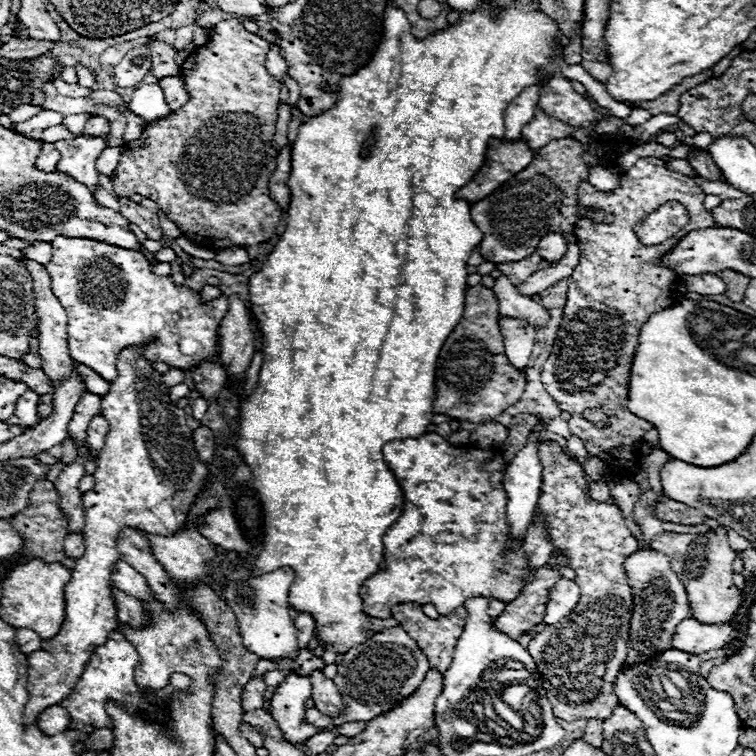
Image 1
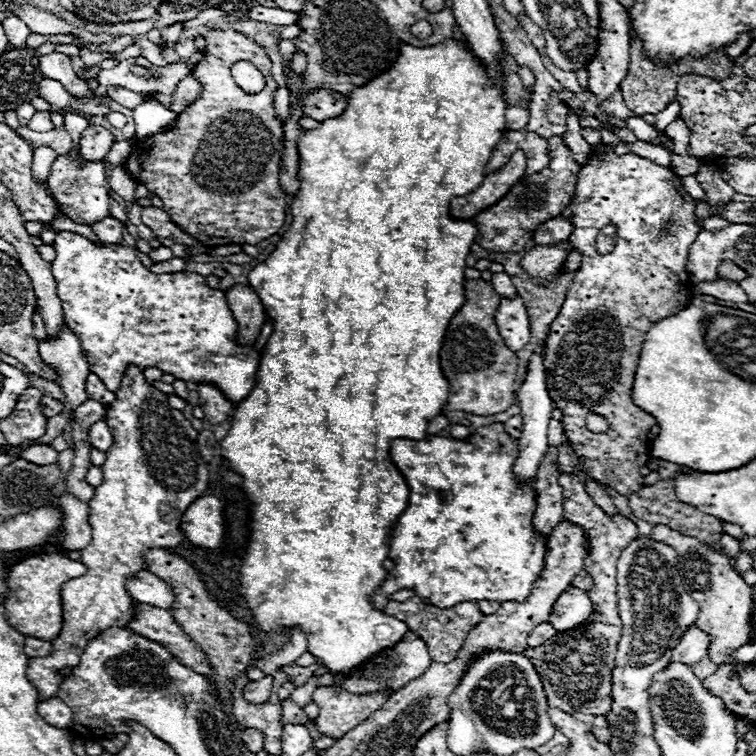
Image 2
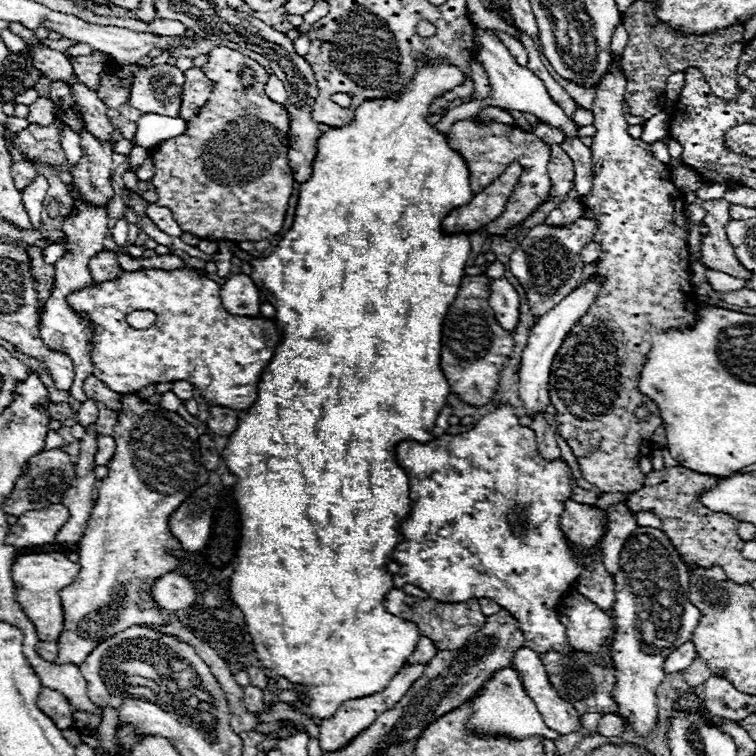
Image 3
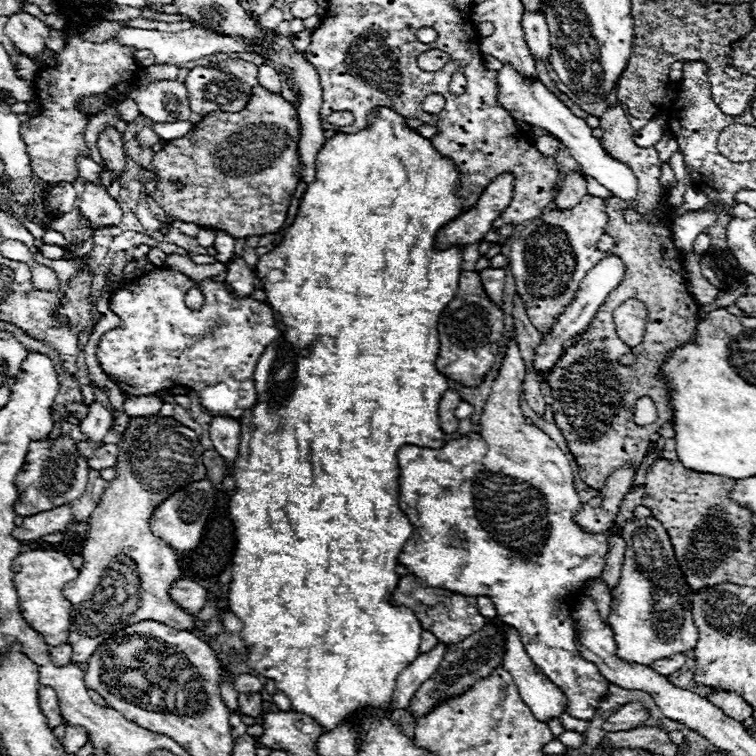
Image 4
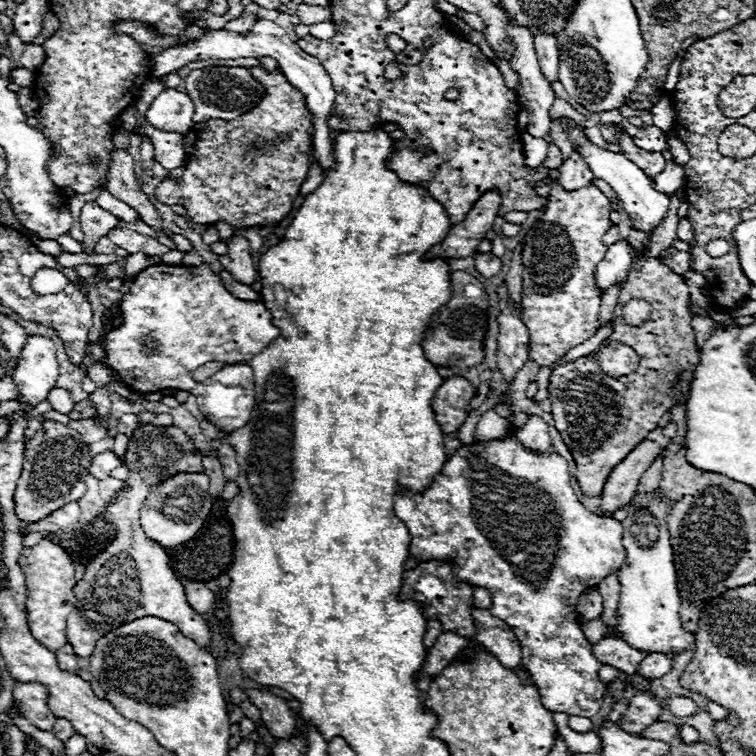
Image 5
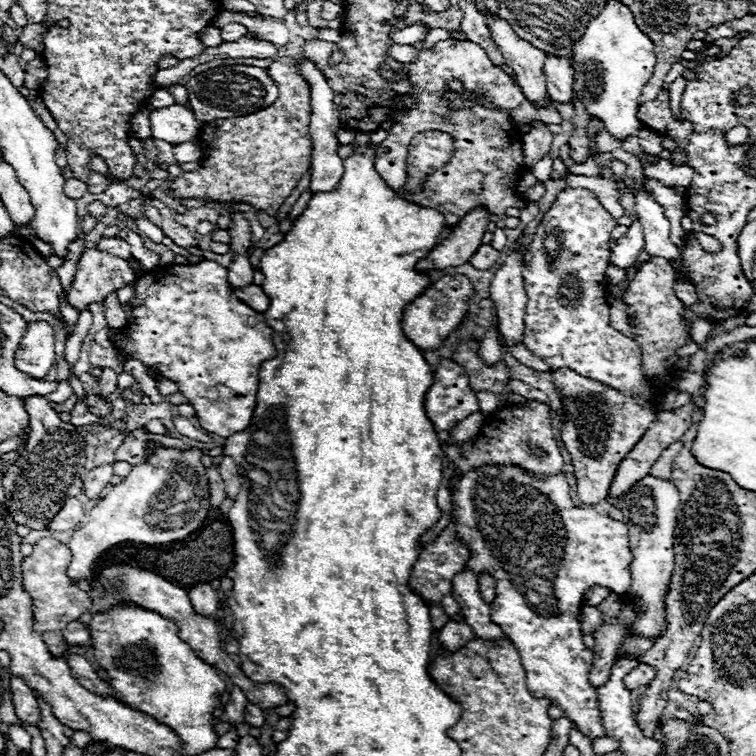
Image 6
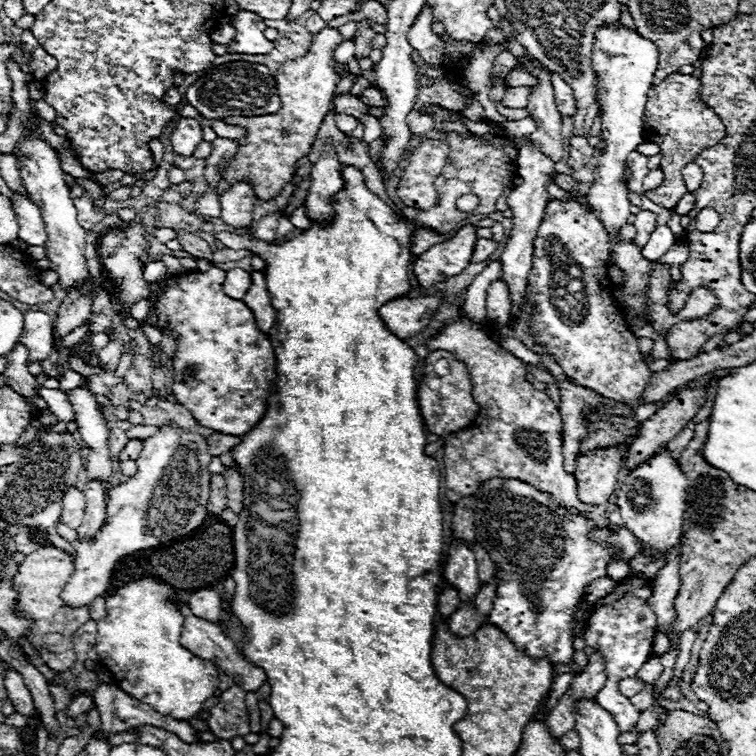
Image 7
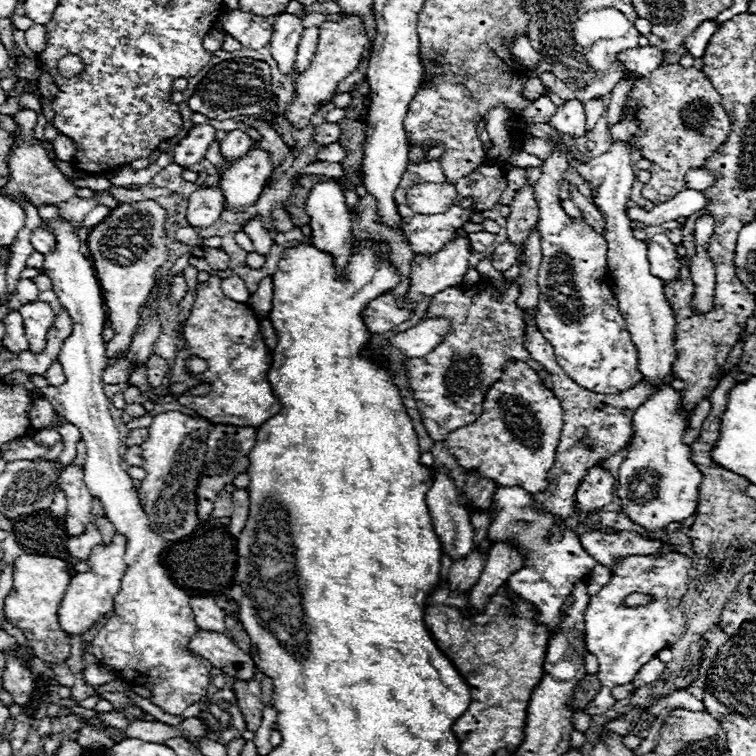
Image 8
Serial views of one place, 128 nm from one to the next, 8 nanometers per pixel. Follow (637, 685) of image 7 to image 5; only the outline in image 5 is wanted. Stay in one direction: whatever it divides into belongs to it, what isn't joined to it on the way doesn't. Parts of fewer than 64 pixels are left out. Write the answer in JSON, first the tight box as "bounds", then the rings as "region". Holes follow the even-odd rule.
{"bounds":[638,654,672,680],"region":[[[648,654],[640,664],[638,664],[638,676],[646,680],[656,680],[664,674],[668,674],[672,668],[672,658],[662,656],[662,654]]]}

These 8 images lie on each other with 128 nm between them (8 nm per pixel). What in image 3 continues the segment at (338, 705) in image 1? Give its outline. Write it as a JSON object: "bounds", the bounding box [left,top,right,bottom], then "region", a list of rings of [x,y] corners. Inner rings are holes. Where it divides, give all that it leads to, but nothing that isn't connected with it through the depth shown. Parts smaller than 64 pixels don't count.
{"bounds":[318,664,426,754],"region":[[[410,664],[410,666],[402,668],[402,670],[390,680],[390,684],[386,686],[386,690],[382,690],[382,692],[374,694],[374,696],[368,696],[368,698],[346,700],[346,702],[338,708],[338,712],[336,712],[332,718],[322,720],[322,724],[320,724],[320,736],[318,736],[318,740],[320,740],[322,752],[324,752],[324,754],[326,754],[326,752],[338,752],[338,750],[342,750],[344,746],[348,746],[348,744],[350,744],[362,730],[366,730],[382,712],[394,708],[394,706],[404,698],[404,694],[412,688],[412,684],[424,674],[424,670],[426,670],[426,664]]]}

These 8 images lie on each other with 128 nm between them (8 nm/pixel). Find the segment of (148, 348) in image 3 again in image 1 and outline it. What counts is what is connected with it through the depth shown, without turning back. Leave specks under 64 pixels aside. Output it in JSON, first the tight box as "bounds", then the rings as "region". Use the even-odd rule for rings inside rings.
{"bounds":[50,236,228,382],"region":[[[58,236],[52,240],[54,252],[50,260],[52,292],[68,312],[70,354],[76,362],[92,368],[106,382],[116,380],[116,358],[128,346],[140,346],[150,342],[150,350],[142,350],[142,356],[152,362],[166,362],[170,368],[192,370],[206,360],[220,360],[220,322],[228,312],[228,296],[220,296],[210,304],[202,302],[202,296],[186,286],[174,284],[172,276],[156,276],[148,260],[136,252],[118,246],[110,246],[90,238]]]}

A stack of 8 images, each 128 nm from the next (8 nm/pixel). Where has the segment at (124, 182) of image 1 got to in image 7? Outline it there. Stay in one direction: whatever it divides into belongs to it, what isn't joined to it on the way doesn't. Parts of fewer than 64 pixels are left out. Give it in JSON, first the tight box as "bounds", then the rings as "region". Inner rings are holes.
{"bounds":[218,28,344,200],"region":[[[324,28],[322,32],[316,34],[312,48],[304,58],[288,60],[278,68],[276,88],[282,100],[282,108],[274,116],[232,116],[224,120],[226,124],[248,128],[250,134],[244,140],[238,140],[240,150],[224,172],[224,178],[218,186],[220,192],[226,192],[236,180],[250,178],[256,196],[262,200],[270,200],[294,176],[296,172],[294,164],[308,154],[324,116],[330,112],[330,102],[334,98],[336,84],[340,80],[334,50],[342,42],[344,38],[340,36],[338,28]]]}

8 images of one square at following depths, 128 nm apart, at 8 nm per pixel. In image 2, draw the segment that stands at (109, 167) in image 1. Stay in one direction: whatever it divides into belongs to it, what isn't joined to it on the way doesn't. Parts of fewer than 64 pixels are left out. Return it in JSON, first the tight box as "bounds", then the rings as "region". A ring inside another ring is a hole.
{"bounds":[106,140,132,166],"region":[[[120,140],[120,142],[114,142],[108,156],[106,156],[106,162],[114,164],[114,166],[120,166],[126,162],[126,158],[130,156],[132,152],[132,142],[130,140]]]}

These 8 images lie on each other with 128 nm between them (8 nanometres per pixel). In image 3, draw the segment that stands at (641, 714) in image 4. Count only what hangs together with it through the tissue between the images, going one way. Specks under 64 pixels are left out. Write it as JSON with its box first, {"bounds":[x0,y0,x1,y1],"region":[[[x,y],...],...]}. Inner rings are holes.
{"bounds":[596,714,626,736],"region":[[[610,714],[610,716],[602,716],[600,720],[598,720],[598,728],[596,728],[596,732],[600,734],[600,736],[620,736],[622,732],[626,730],[626,724],[624,724],[624,720],[618,716],[618,714]]]}

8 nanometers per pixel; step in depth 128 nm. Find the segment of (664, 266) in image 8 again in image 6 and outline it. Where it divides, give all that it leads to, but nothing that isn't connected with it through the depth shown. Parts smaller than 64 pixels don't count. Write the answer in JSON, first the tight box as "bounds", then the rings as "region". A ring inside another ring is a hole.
{"bounds":[634,188,680,260],"region":[[[644,188],[636,190],[634,198],[636,212],[646,236],[644,252],[648,256],[660,256],[666,260],[678,256],[680,250],[670,242],[670,222],[664,218],[664,208],[658,202],[654,202]]]}

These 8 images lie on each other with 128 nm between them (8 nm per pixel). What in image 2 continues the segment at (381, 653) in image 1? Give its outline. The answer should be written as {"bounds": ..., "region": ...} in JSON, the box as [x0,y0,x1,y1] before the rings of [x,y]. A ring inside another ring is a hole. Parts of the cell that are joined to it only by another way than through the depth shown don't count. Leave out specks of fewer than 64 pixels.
{"bounds":[282,632,432,726],"region":[[[406,632],[402,644],[394,646],[390,652],[382,652],[378,654],[372,662],[368,662],[360,672],[356,672],[352,678],[342,680],[342,688],[346,688],[348,692],[354,694],[368,694],[368,692],[376,692],[376,690],[384,690],[388,686],[392,686],[394,690],[402,688],[406,682],[422,676],[422,672],[426,672],[426,668],[432,664],[428,646],[422,644],[422,640],[414,634],[414,632]],[[286,698],[282,702],[282,726],[286,724],[306,724],[306,722],[314,722],[310,720],[302,708],[298,708],[296,702],[292,702],[290,698]]]}

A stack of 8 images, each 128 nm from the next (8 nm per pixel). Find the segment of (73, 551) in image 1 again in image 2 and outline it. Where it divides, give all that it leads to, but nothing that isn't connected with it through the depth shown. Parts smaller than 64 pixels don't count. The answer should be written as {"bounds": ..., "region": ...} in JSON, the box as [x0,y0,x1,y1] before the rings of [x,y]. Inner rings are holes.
{"bounds":[58,492,92,550],"region":[[[62,492],[58,496],[58,504],[66,514],[66,520],[62,526],[62,532],[64,532],[62,546],[68,546],[68,550],[82,550],[92,540],[92,532],[88,524],[90,504],[78,500],[68,492]]]}

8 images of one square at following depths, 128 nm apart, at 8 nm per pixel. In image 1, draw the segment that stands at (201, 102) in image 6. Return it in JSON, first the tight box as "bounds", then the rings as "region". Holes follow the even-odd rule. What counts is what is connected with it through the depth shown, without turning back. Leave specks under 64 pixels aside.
{"bounds":[160,76,190,110],"region":[[[180,76],[162,78],[160,86],[164,90],[164,98],[166,98],[166,104],[170,106],[170,110],[182,108],[188,102],[188,98],[190,98],[190,94],[186,90],[186,84],[184,84],[184,80]]]}

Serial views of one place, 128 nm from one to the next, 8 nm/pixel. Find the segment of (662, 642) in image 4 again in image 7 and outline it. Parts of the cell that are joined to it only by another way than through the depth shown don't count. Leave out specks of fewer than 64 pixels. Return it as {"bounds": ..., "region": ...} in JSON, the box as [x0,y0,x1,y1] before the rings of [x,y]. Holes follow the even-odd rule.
{"bounds":[616,448,688,554],"region":[[[666,448],[658,454],[636,466],[628,472],[622,486],[616,492],[616,504],[620,506],[624,526],[634,532],[638,542],[650,544],[650,550],[642,550],[648,554],[668,554],[668,550],[678,542],[682,532],[682,518],[686,510],[686,486],[688,480],[680,470],[678,460],[670,456]]]}

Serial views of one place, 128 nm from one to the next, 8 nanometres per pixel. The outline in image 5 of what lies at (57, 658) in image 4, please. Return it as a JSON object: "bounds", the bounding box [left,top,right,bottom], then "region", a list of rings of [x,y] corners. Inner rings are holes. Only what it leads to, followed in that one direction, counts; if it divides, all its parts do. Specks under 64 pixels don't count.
{"bounds":[56,644,78,672],"region":[[[66,644],[62,646],[58,652],[56,652],[56,658],[58,658],[58,666],[66,672],[78,672],[78,656],[72,652],[72,646]]]}

